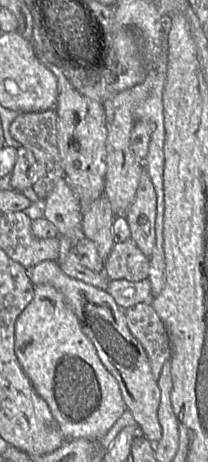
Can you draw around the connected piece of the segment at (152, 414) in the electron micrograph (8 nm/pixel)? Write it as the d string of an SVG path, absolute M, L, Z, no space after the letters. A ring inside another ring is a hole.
M44 260L28 269L28 274L34 285L49 284L62 293L67 305L77 316L83 333L94 345L102 364L117 379L127 410L133 415L141 434L157 444L162 437L158 419L161 391L153 376L146 350L128 328L125 310L106 290L67 276L57 261Z

